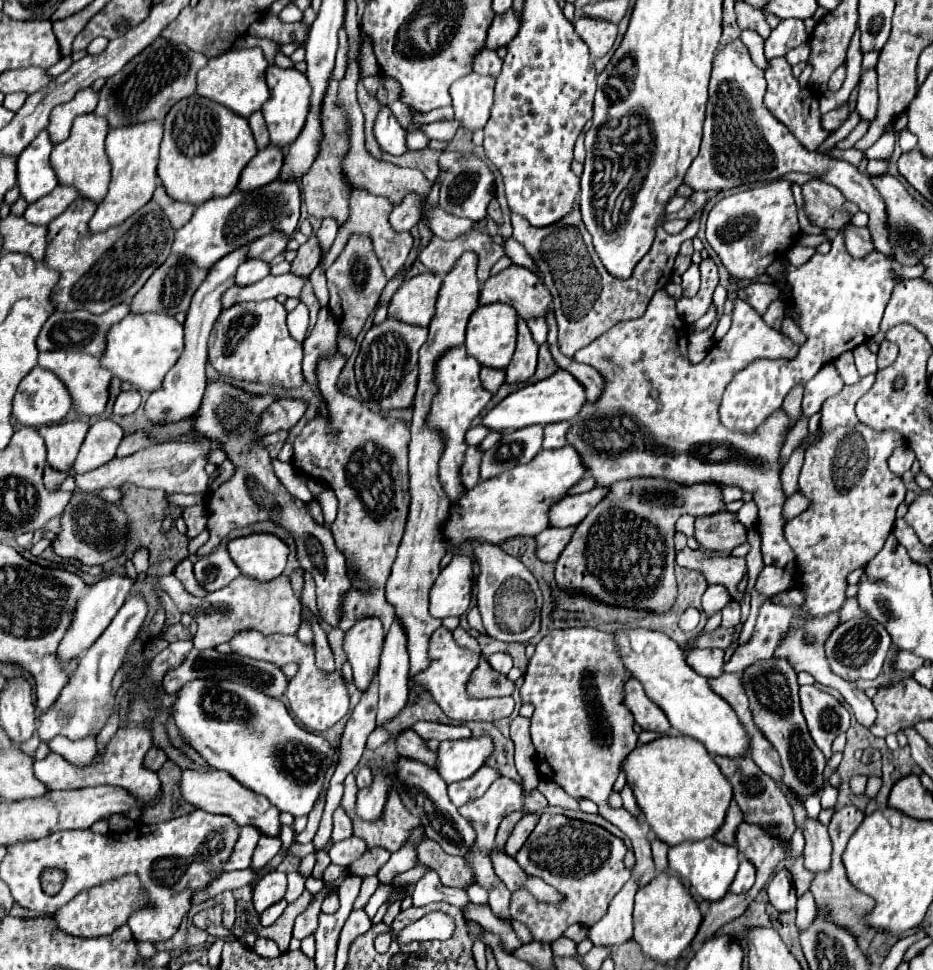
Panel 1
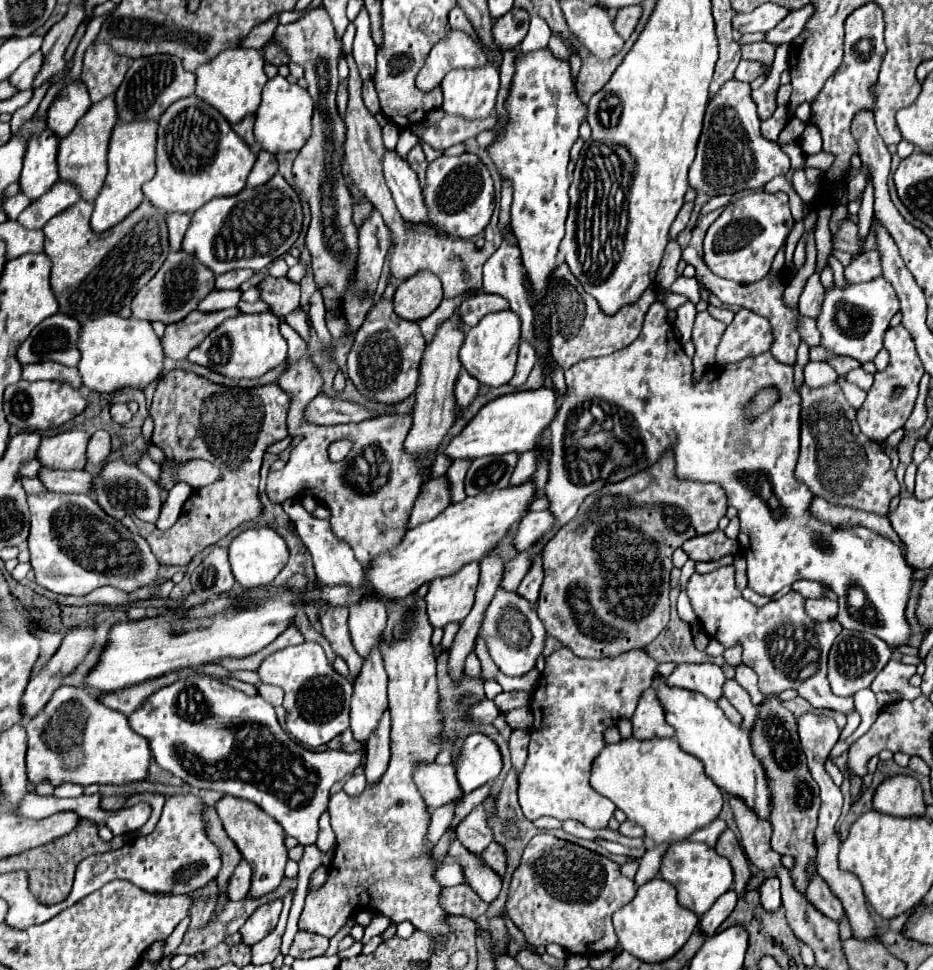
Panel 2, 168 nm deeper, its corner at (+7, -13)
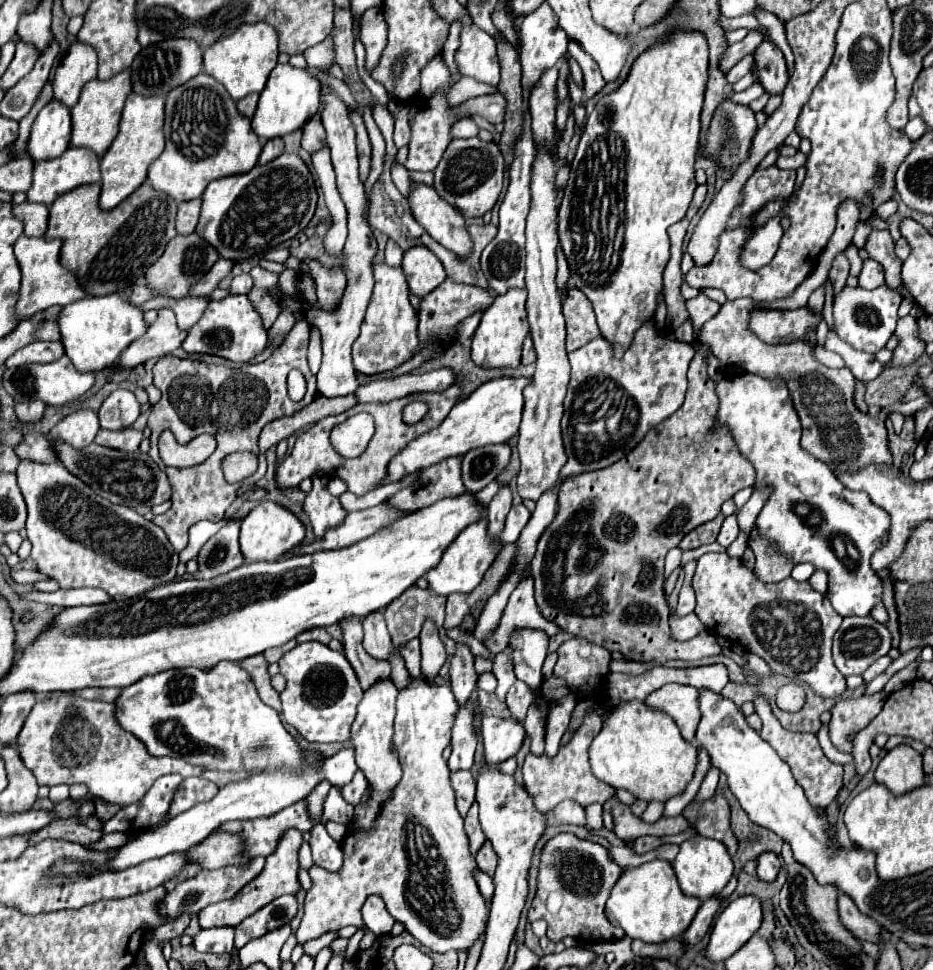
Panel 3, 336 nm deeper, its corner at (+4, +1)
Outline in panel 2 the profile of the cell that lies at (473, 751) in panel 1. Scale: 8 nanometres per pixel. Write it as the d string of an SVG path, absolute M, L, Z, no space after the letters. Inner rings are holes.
M475 732L465 740L453 766L459 784L467 794L495 780L503 768L503 760L501 760L499 746L489 736Z

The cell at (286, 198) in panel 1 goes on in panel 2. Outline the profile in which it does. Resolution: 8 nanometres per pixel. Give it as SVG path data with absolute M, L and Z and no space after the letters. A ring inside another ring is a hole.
M275 174L263 186L243 188L237 196L209 200L209 204L205 204L201 210L193 214L189 230L183 238L183 250L189 254L195 254L215 274L223 274L223 272L231 272L239 268L249 268L249 270L259 272L267 268L275 258L283 256L295 244L295 240L301 234L301 228L303 228L301 200L289 182L281 174Z

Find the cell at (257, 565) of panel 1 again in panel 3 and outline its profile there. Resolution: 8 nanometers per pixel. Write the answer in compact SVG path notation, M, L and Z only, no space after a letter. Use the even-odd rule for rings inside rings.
M262 502L256 506L244 520L240 528L240 550L246 562L274 562L288 554L304 540L304 526L302 522L286 508L274 502Z

